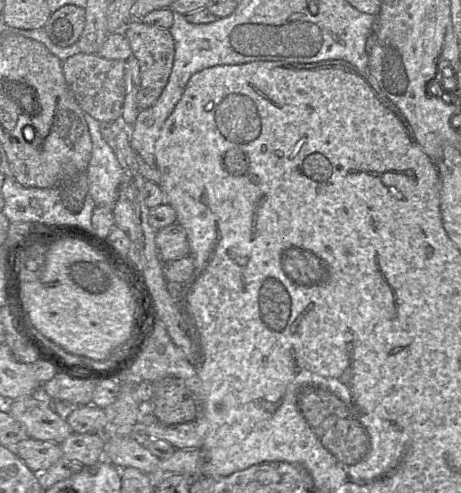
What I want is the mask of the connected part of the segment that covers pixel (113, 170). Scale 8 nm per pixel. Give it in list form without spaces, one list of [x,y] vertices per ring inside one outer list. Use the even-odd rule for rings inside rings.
[[[84,113],[92,141],[91,159],[86,169],[88,195],[96,207],[113,208],[119,191],[126,183],[126,173],[101,133],[101,123]]]

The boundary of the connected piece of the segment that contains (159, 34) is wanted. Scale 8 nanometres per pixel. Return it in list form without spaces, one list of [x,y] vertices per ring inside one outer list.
[[[131,20],[123,29],[127,37],[132,55],[140,66],[140,87],[137,93],[137,106],[139,111],[153,106],[165,89],[172,71],[175,46],[169,29],[148,25],[140,20]]]

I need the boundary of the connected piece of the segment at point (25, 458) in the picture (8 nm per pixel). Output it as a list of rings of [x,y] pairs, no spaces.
[[[27,438],[13,448],[15,454],[35,474],[46,470],[63,458],[60,444]]]

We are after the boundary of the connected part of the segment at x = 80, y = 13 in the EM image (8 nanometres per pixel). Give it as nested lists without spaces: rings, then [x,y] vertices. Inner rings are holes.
[[[65,5],[50,15],[44,30],[55,45],[68,47],[79,40],[84,27],[84,8]]]

